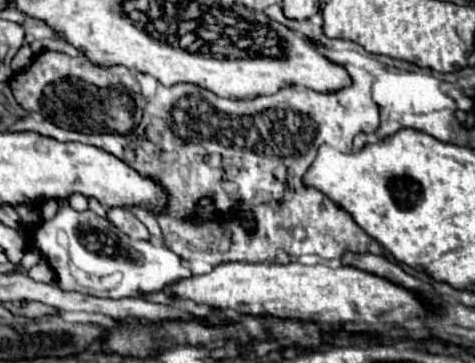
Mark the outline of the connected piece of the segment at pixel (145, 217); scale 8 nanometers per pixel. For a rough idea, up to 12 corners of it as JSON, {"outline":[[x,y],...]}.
{"outline":[[131,207],[151,235],[163,238],[157,220],[143,207]]}

